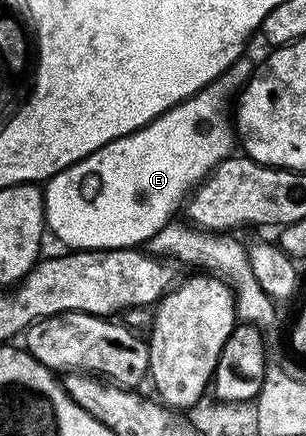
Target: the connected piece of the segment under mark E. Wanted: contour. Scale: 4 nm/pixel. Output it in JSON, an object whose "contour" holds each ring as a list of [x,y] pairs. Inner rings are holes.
{"contour":[[[239,59],[219,80],[199,91],[195,97],[184,99],[164,115],[152,119],[152,123],[100,147],[100,151],[80,159],[72,167],[51,177],[44,185],[47,230],[51,234],[54,232],[70,251],[145,246],[150,237],[175,220],[174,212],[183,208],[186,198],[194,192],[197,185],[220,162],[231,156],[230,144],[235,144],[236,137],[231,122],[230,125],[226,122],[222,100],[226,93],[235,92],[234,81],[245,82],[251,72],[252,65],[246,59]]]}

